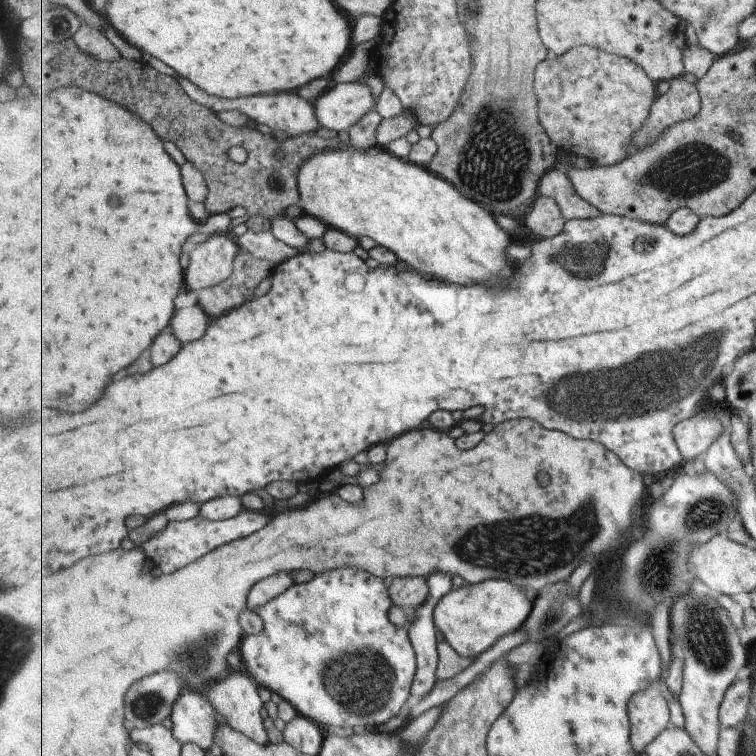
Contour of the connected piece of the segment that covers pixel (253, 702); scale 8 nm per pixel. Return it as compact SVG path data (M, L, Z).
M233 672L224 678L221 682L216 682L211 688L205 692L210 699L211 704L218 710L219 717L226 722L231 728L238 730L248 736L251 740L259 743L261 746L269 744L267 738L267 730L263 726L263 700L259 696L259 690L255 686L255 682L251 678L247 678L245 674Z

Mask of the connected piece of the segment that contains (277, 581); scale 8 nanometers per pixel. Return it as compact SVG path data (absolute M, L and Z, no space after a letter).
M290 572L277 573L264 578L250 590L250 596L248 597L249 610L257 612L258 608L287 592L295 583L297 582Z

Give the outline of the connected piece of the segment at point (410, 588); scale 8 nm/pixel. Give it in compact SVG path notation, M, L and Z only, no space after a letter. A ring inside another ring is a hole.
M405 577L389 581L394 604L404 610L415 610L425 602L430 588L426 577Z

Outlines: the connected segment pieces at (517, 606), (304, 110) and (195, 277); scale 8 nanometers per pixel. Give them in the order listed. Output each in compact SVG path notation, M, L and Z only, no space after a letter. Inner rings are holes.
M491 579L474 585L464 583L462 587L452 590L446 597L442 598L436 609L434 621L445 640L450 642L460 655L470 657L485 652L505 634L515 632L521 626L523 627L533 609L534 601L527 601L527 594L525 594L523 587L507 579Z
M179 76L177 80L182 84L182 87L191 95L198 103L202 103L211 110L227 111L240 110L245 115L251 117L255 124L265 124L271 130L281 130L287 134L290 140L296 136L306 135L307 133L315 133L322 126L319 122L315 104L303 98L298 93L271 93L270 95L255 95L254 97L239 97L236 99L226 99L209 94L206 90L199 88L185 77Z
M214 233L190 254L187 288L200 292L221 285L234 273L234 262L240 251L234 235Z

